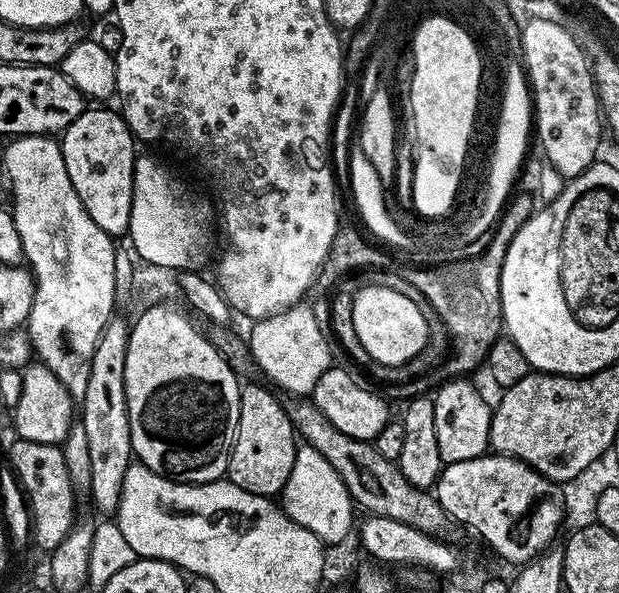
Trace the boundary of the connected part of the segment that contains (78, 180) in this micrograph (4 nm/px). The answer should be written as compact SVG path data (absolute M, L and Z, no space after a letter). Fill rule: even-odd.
M88 107L61 134L60 144L68 179L84 203L84 211L92 215L92 223L100 227L111 239L129 234L132 215L132 183L136 138L126 126L121 112Z

